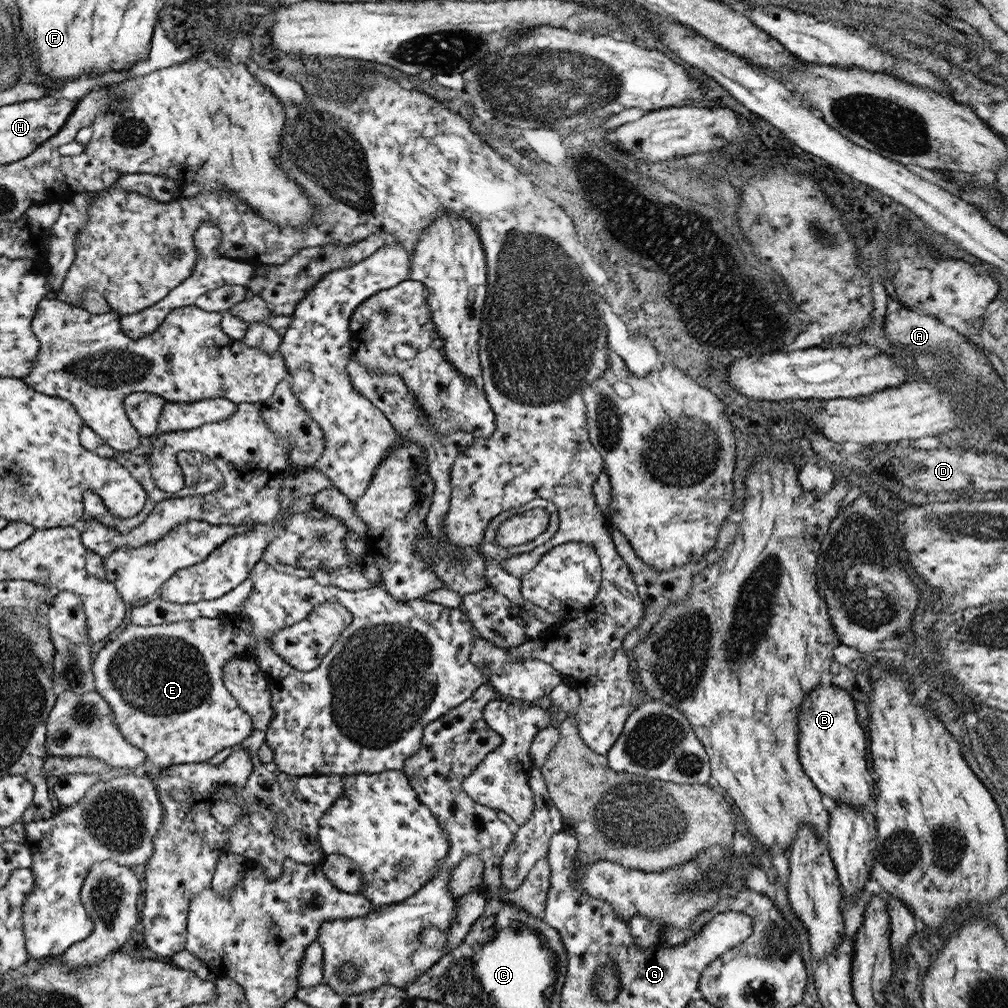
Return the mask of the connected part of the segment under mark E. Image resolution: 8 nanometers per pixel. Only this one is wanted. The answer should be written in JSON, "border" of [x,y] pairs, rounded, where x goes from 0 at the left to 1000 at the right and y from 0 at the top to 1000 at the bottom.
{"border":[[[223,610],[218,612],[198,612],[194,615],[179,615],[153,621],[137,621],[134,615],[123,619],[116,626],[115,633],[105,637],[105,640],[99,644],[96,653],[91,658],[94,686],[110,700],[113,716],[115,720],[118,720],[118,725],[122,728],[123,734],[131,740],[142,744],[146,748],[146,754],[151,758],[157,761],[166,761],[205,755],[219,744],[222,744],[222,742],[238,738],[243,732],[246,732],[251,723],[250,713],[241,702],[236,700],[236,695],[221,680],[221,663],[233,651],[248,650],[251,647],[249,626],[250,619],[245,614],[240,613],[240,611],[224,613]]]}

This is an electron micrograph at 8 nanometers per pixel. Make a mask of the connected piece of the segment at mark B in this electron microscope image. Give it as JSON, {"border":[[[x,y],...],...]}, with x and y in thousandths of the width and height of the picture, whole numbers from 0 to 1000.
{"border":[[[813,678],[795,697],[791,712],[793,755],[813,787],[833,799],[865,804],[869,776],[861,768],[859,728],[849,710],[847,696],[837,684]]]}

